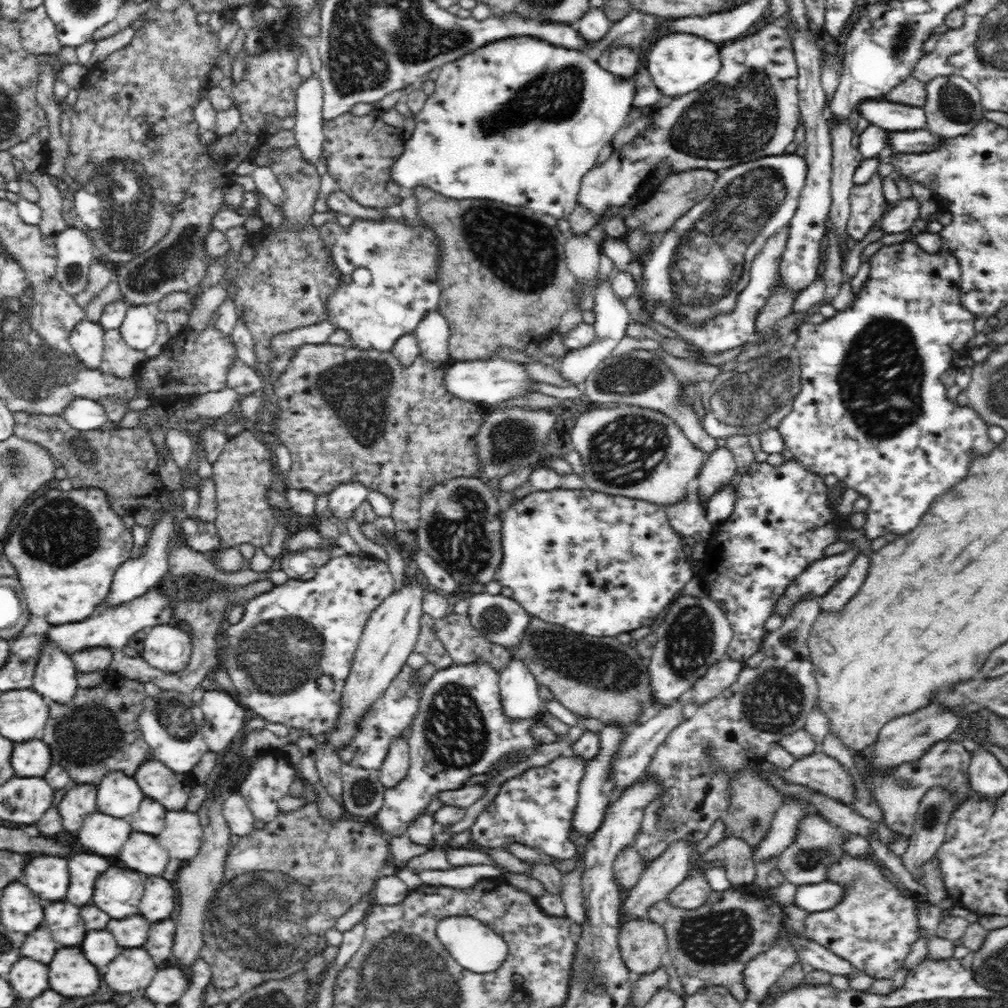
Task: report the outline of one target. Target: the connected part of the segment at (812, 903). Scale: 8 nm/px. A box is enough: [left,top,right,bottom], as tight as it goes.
[794,879,846,913]

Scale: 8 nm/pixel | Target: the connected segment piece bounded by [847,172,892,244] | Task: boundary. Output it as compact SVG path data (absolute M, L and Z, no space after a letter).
M876 172L869 182L854 185L850 194L851 214L847 220L847 236L851 243L861 241L872 226L887 214L892 205L884 197L883 178Z

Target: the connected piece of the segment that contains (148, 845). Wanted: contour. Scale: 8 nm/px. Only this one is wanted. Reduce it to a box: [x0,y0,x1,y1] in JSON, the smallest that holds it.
[118,832,169,876]

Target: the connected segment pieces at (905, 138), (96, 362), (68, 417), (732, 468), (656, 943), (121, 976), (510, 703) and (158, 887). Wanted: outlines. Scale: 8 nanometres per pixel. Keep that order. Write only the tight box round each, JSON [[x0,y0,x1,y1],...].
[[887,129,939,154],[69,319,104,369],[62,398,109,431],[698,447,737,507],[618,917,668,974],[104,948,156,993],[500,658,541,722],[140,878,176,922]]

